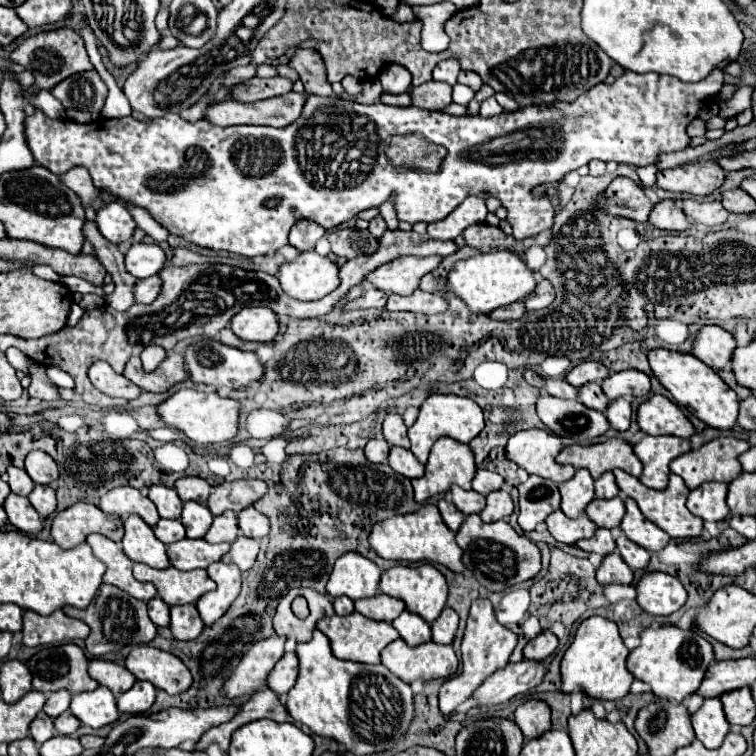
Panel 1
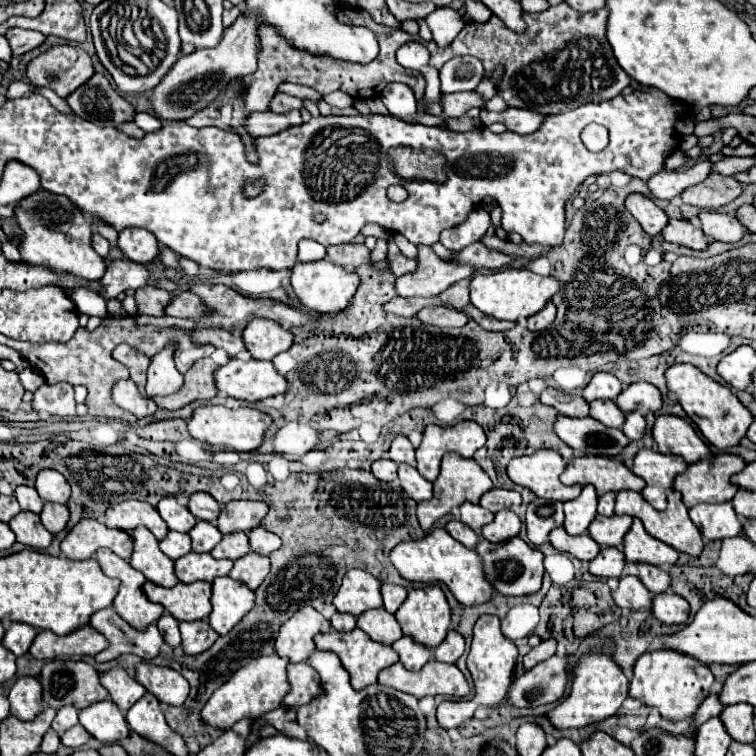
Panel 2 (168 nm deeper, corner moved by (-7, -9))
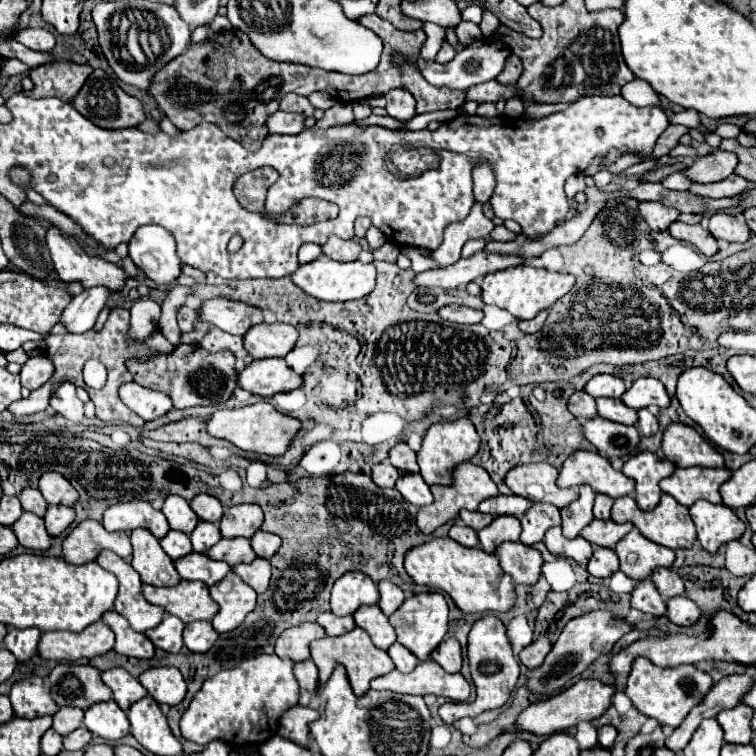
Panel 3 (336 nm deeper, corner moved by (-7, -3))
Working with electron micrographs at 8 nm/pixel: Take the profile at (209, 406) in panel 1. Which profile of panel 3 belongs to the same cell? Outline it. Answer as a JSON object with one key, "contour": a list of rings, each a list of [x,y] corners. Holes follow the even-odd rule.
{"contour":[[[261,401],[261,403],[255,403],[255,405],[241,407],[241,409],[215,411],[211,415],[211,419],[207,419],[207,429],[209,429],[209,435],[213,435],[217,439],[225,439],[225,441],[233,443],[235,447],[239,447],[243,451],[253,451],[253,453],[265,453],[265,455],[271,455],[271,457],[279,457],[279,455],[285,455],[287,449],[291,447],[293,437],[301,429],[301,421],[295,419],[295,417],[283,415],[271,403]]]}

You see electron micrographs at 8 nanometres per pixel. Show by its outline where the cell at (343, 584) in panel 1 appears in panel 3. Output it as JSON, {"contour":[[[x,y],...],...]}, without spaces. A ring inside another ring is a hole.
{"contour":[[[349,571],[339,577],[331,591],[331,611],[337,617],[353,615],[361,605],[373,605],[379,601],[377,583],[373,583],[365,573]]]}

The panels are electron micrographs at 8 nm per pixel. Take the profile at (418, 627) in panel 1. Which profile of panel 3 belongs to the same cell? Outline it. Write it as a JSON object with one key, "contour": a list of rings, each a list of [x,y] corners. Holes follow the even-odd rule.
{"contour":[[[393,643],[393,645],[387,649],[387,653],[389,653],[389,657],[393,659],[395,669],[401,671],[401,673],[413,671],[415,665],[419,663],[419,661],[409,653],[409,649],[405,649],[401,643]]]}

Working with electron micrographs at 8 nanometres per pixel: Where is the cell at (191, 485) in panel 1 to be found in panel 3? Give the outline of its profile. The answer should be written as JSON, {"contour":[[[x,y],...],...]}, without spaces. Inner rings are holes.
{"contour":[[[199,493],[193,501],[191,501],[191,509],[197,513],[197,517],[201,521],[211,521],[211,523],[217,523],[221,517],[223,517],[223,505],[215,499],[215,497],[209,497],[205,493]]]}

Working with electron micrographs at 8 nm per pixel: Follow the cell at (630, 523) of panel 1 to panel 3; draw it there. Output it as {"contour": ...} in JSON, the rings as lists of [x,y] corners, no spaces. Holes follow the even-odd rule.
{"contour":[[[633,529],[623,537],[621,543],[615,545],[615,553],[621,563],[619,571],[633,581],[649,579],[653,569],[671,567],[675,561],[675,551],[647,541],[637,529]]]}

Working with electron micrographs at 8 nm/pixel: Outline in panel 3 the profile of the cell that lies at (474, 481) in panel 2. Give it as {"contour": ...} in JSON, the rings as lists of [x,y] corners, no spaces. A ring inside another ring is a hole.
{"contour":[[[467,461],[467,463],[461,463],[461,465],[455,469],[453,479],[455,479],[455,481],[453,481],[451,487],[445,487],[445,485],[433,485],[433,487],[431,487],[431,493],[433,493],[433,497],[435,497],[433,505],[421,507],[419,513],[417,513],[417,527],[421,529],[421,533],[429,535],[429,533],[433,533],[437,527],[445,525],[445,523],[451,521],[451,519],[455,519],[461,509],[475,511],[481,501],[499,495],[499,489],[497,489],[497,485],[493,485],[489,473],[487,473],[483,467],[477,467],[477,465],[469,463],[469,461]]]}

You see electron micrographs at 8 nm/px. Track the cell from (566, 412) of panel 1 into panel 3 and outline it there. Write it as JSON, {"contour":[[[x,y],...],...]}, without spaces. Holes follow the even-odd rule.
{"contour":[[[603,417],[589,419],[583,431],[585,431],[585,437],[597,447],[597,451],[607,459],[635,455],[637,445],[641,441],[637,427],[613,423]]]}

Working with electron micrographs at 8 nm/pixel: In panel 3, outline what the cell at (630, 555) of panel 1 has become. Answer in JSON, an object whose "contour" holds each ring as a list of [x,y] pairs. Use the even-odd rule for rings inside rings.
{"contour":[[[669,567],[655,569],[651,581],[655,583],[655,587],[659,589],[659,593],[661,593],[661,597],[665,601],[671,599],[671,597],[677,597],[677,595],[685,593],[685,585],[683,585],[681,577],[673,569],[669,569]]]}

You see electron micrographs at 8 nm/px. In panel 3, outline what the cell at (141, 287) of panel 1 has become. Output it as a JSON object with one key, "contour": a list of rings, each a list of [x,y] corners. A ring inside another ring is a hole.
{"contour":[[[227,299],[203,301],[201,317],[227,333],[241,337],[249,331],[249,327],[263,323],[263,313],[259,307]]]}

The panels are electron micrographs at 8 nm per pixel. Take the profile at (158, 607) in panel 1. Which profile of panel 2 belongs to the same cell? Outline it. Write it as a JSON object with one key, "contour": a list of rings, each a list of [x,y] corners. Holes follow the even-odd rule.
{"contour":[[[165,611],[165,613],[161,615],[161,619],[157,621],[157,627],[159,627],[163,639],[165,639],[169,645],[177,647],[177,645],[181,643],[181,637],[179,637],[179,621],[173,619],[167,611]]]}

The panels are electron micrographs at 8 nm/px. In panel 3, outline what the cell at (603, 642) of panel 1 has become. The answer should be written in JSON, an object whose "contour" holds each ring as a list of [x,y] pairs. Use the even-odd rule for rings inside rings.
{"contour":[[[581,679],[573,687],[561,691],[559,695],[531,703],[527,709],[523,709],[517,721],[513,723],[513,731],[515,733],[535,733],[535,735],[547,737],[553,733],[561,733],[569,727],[575,727],[579,721],[593,721],[599,715],[603,715],[603,711],[611,705],[613,693],[615,693],[613,685],[603,685],[601,681],[595,681],[595,679]]]}

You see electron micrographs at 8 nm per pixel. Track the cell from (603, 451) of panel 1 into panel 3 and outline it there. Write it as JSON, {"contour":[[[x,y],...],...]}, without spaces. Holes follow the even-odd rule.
{"contour":[[[595,451],[571,453],[561,465],[557,485],[591,485],[597,493],[609,495],[613,499],[633,495],[633,481],[629,481],[629,477],[625,477],[621,471],[615,471],[611,463]]]}

